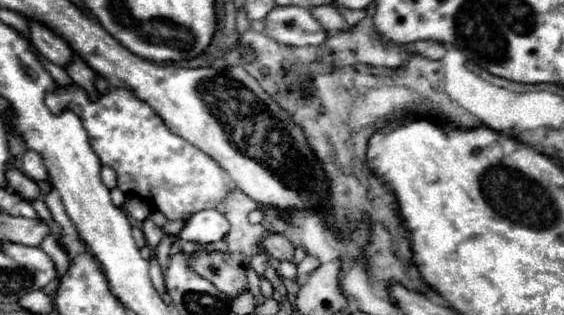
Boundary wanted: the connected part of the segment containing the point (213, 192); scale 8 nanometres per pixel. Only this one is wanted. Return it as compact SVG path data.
M76 84L70 88L58 86L56 92L46 96L46 106L56 114L66 108L74 110L80 116L100 162L116 170L118 188L124 194L144 198L168 220L190 218L200 210L216 208L234 186L228 172L214 158L172 134L154 110L134 94L128 94L128 90L110 88L108 94L98 94L98 100L92 102Z

